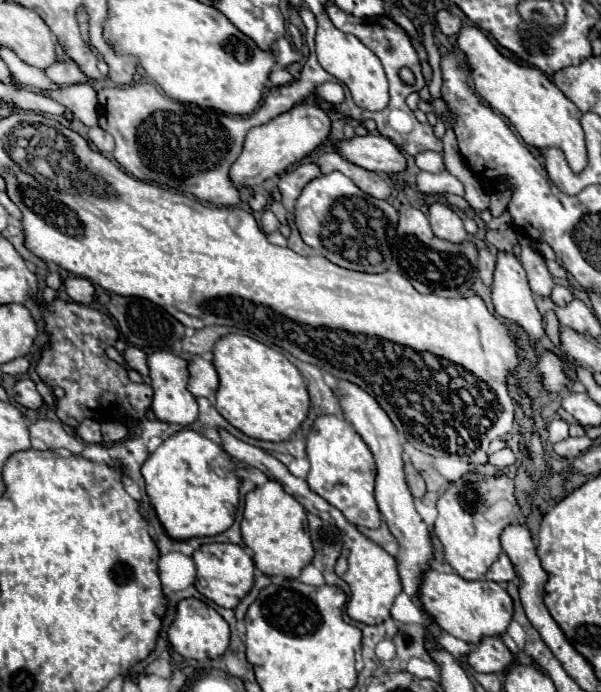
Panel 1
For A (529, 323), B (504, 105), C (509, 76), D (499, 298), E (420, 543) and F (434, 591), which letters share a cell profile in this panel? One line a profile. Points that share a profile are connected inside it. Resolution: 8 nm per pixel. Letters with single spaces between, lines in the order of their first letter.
A D
B C
E
F

